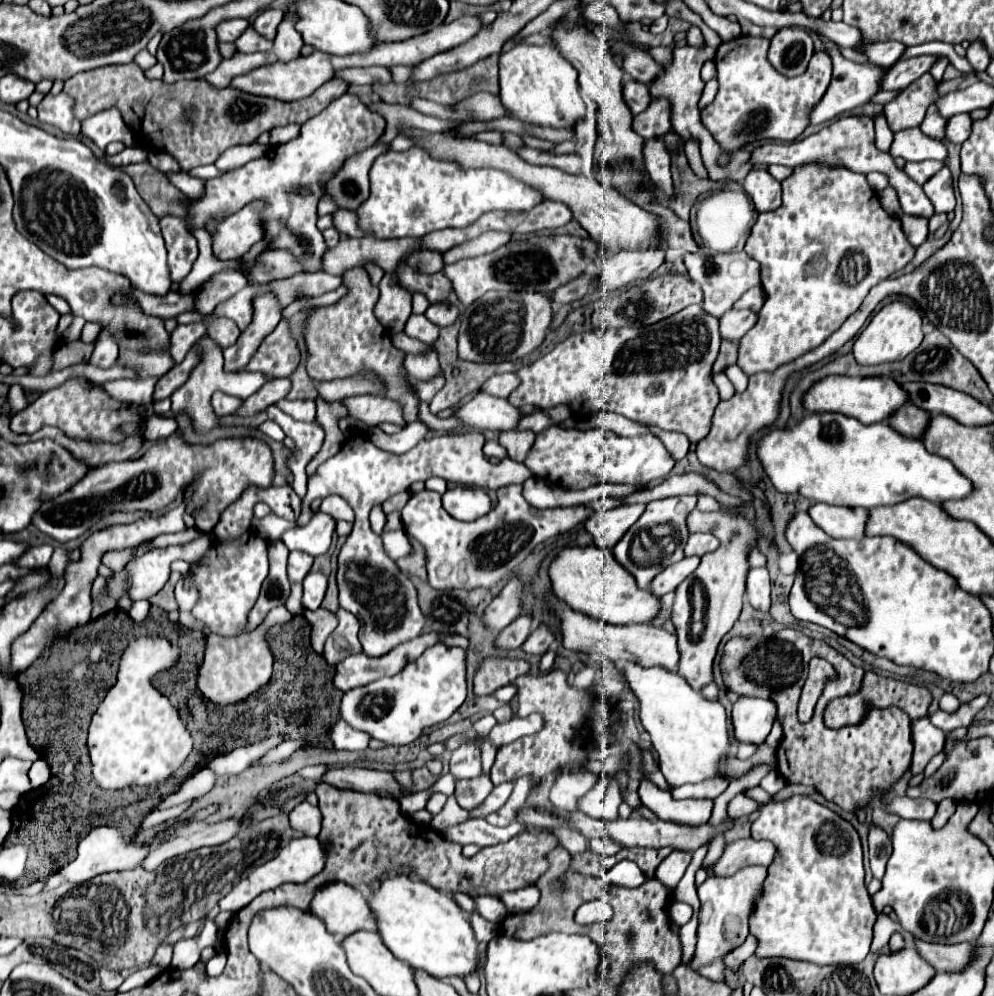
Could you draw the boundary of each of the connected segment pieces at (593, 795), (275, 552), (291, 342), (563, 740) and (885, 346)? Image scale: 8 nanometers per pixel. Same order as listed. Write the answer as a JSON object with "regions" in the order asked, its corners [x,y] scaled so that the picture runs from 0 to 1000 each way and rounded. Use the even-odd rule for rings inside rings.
{"regions":[[[[609,776],[601,786],[601,790],[582,804],[582,812],[589,818],[601,820],[605,824],[623,822],[623,808],[625,808],[625,796],[621,782],[615,776]]],[[[283,543],[271,545],[273,571],[265,585],[261,601],[251,615],[251,634],[257,632],[275,609],[289,605],[293,597],[293,585],[289,581],[289,559],[291,559],[291,553],[287,547],[283,547]]],[[[283,320],[275,334],[271,334],[253,362],[246,366],[244,372],[261,372],[271,381],[287,381],[301,368],[303,352],[295,334],[291,330],[291,322]]],[[[556,672],[548,678],[526,678],[520,680],[520,684],[516,684],[520,690],[520,720],[532,720],[536,716],[542,716],[546,720],[546,732],[538,738],[532,740],[522,740],[516,746],[510,746],[506,750],[502,750],[500,754],[500,762],[494,770],[494,784],[496,788],[504,788],[508,784],[520,784],[522,780],[532,778],[536,782],[536,790],[544,788],[546,778],[550,776],[574,776],[574,774],[585,774],[589,772],[589,766],[593,764],[593,752],[591,744],[601,744],[603,742],[603,732],[599,726],[599,696],[593,692],[580,692],[576,688],[572,688],[570,684],[570,676],[564,672]]],[[[894,304],[890,306],[872,326],[872,330],[858,344],[858,358],[864,366],[882,366],[894,362],[906,362],[929,342],[928,316],[924,309],[916,305]]]]}

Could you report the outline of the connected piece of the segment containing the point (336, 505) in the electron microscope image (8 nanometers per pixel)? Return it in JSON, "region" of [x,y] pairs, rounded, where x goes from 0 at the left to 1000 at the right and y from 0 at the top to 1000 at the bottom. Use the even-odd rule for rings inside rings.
{"region":[[[331,497],[331,499],[327,499],[325,505],[323,505],[323,509],[321,509],[321,513],[335,517],[339,523],[345,521],[345,523],[355,525],[355,519],[357,519],[353,507],[351,507],[345,499],[341,499],[341,497]]]}

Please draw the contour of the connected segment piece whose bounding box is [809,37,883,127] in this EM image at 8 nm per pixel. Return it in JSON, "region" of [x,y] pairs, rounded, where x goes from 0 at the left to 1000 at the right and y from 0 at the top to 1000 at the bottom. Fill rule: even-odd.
{"region":[[[832,37],[826,39],[828,45],[832,47],[832,53],[834,57],[838,59],[838,79],[836,79],[836,85],[832,89],[832,93],[828,95],[828,99],[818,107],[816,115],[814,115],[814,128],[820,128],[820,126],[826,126],[826,123],[832,123],[832,121],[838,121],[840,117],[844,117],[846,113],[850,111],[856,111],[868,103],[874,101],[876,95],[882,93],[882,87],[884,87],[884,81],[886,81],[886,75],[888,75],[888,67],[882,67],[878,63],[870,63],[870,65],[864,65],[864,63],[858,63],[858,61],[852,61],[844,47],[834,41]]]}

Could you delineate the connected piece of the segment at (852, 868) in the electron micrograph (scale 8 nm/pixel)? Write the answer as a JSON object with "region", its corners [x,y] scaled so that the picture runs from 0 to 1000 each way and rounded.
{"region":[[[741,798],[733,806],[733,820],[754,818],[758,812],[764,812],[766,816],[756,828],[756,840],[772,842],[784,852],[784,862],[774,870],[774,879],[768,887],[768,897],[762,903],[758,921],[754,925],[756,937],[764,943],[764,953],[760,959],[794,961],[820,969],[866,967],[872,961],[878,945],[878,929],[882,925],[882,917],[868,887],[868,854],[860,830],[814,798],[798,798],[790,804],[776,804],[772,808],[764,808],[747,798]]]}

